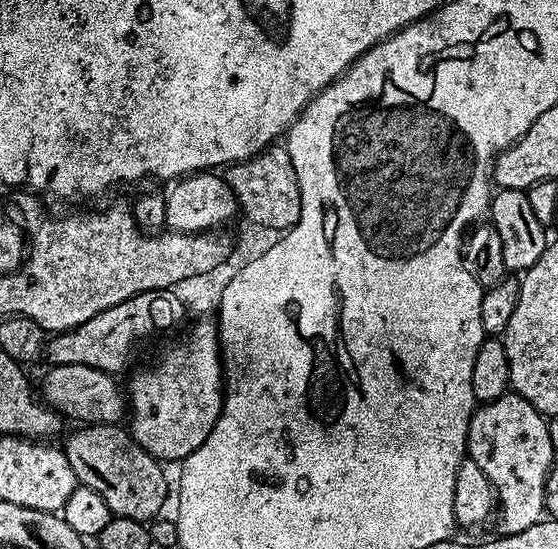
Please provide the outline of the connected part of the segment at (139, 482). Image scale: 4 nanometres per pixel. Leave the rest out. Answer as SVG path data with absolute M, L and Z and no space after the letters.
M89 423L74 429L61 450L73 465L76 480L93 493L101 493L101 501L109 505L112 516L129 517L138 523L151 521L167 503L164 464L141 449L130 430L119 423Z

